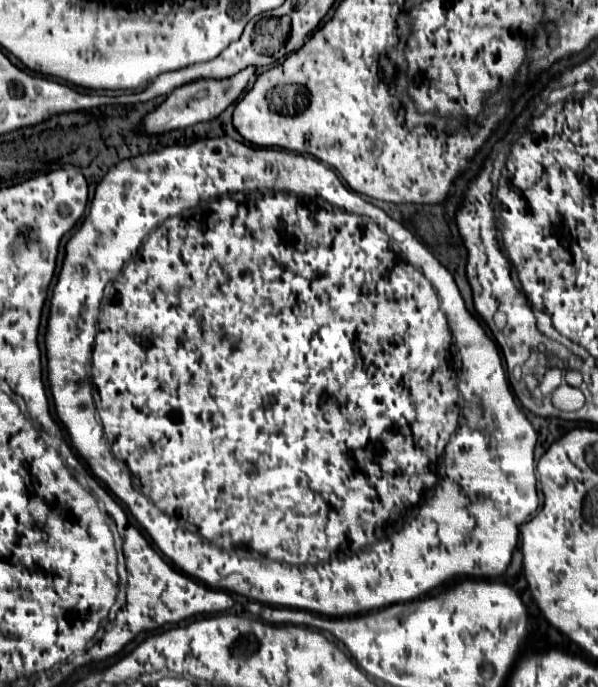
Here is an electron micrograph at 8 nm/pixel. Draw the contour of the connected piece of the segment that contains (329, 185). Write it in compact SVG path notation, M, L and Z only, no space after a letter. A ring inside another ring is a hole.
M207 138L189 146L167 146L113 166L97 186L87 218L67 242L67 256L51 298L45 342L55 410L81 458L125 502L155 546L181 572L211 588L323 616L363 614L395 602L417 600L451 580L501 576L511 562L519 528L539 506L533 462L537 432L513 398L497 344L467 312L453 276L405 226L349 190L329 166L311 156L255 148L231 138ZM101 296L103 312L99 314ZM443 304L449 304L451 318L467 320L457 320L455 328L449 328ZM471 434L475 434L475 442L467 442ZM475 446L499 450L499 462L507 470L507 498L499 506L479 506L483 498L431 498L431 488L443 474L445 450L453 449L451 458L463 458ZM307 564L309 568L287 568Z

